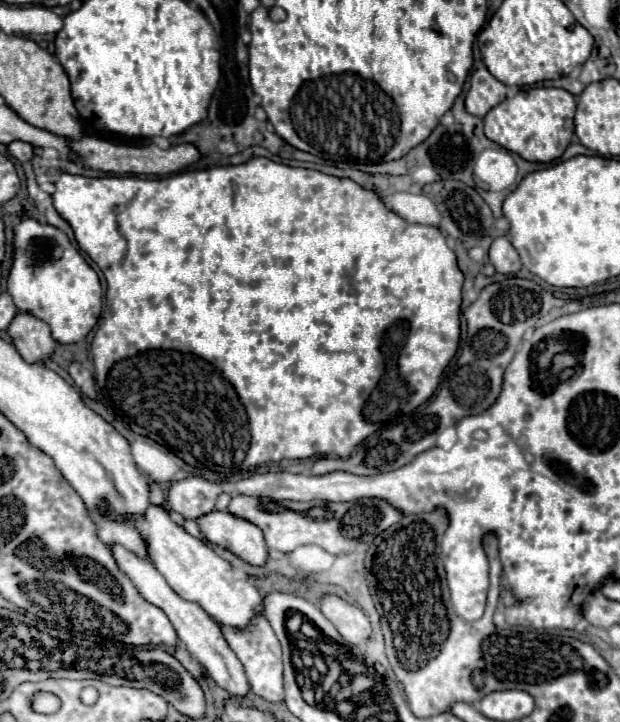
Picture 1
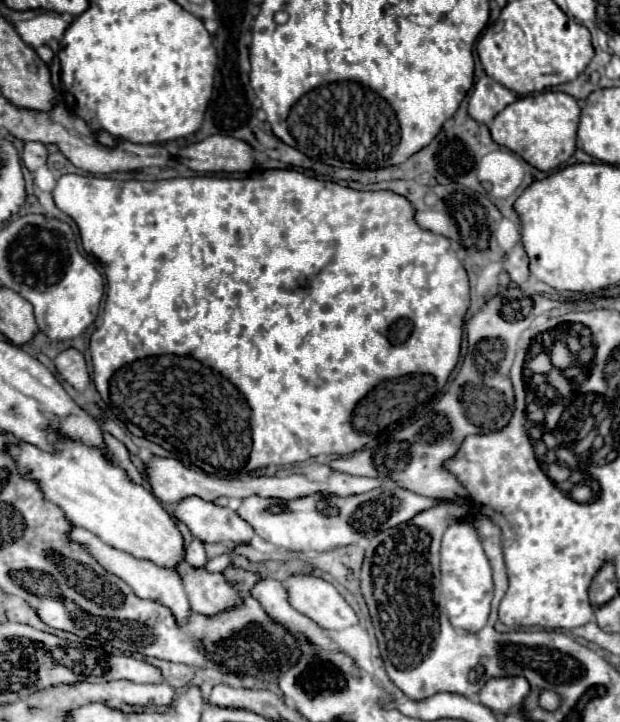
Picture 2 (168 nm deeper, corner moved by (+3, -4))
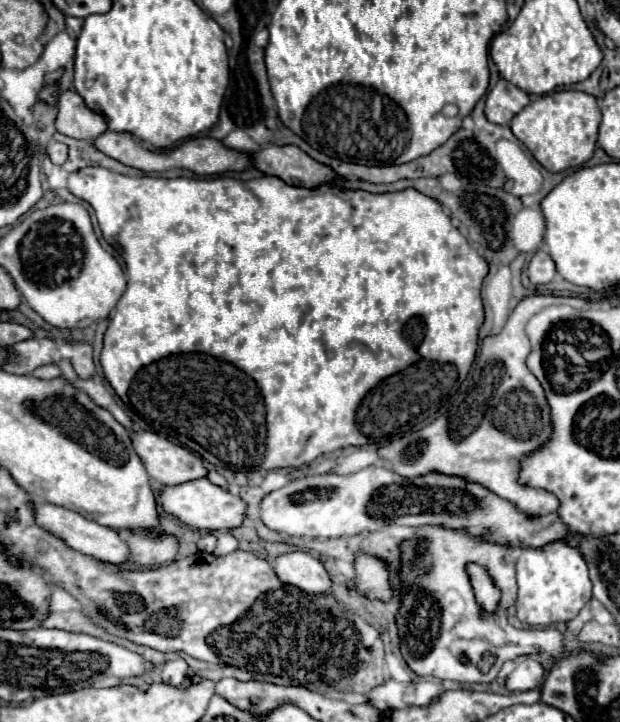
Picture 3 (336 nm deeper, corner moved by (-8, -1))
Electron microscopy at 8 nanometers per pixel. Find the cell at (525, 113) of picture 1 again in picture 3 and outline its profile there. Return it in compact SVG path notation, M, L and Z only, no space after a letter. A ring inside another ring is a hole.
M556 90L524 106L510 122L512 134L532 152L532 156L550 172L576 168L590 160L596 148L600 126L600 108L594 96L578 90Z

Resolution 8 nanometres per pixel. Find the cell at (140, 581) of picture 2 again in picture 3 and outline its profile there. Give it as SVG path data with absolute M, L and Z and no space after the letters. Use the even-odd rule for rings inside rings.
M36 504L36 522L44 530L62 538L70 548L74 548L86 556L94 556L96 560L112 562L112 564L126 564L130 560L130 548L118 532L114 532L112 528L104 528L104 526L100 526L100 524L96 524L96 522L92 522L92 520L84 518L82 514L76 514L68 508L52 506L52 504Z

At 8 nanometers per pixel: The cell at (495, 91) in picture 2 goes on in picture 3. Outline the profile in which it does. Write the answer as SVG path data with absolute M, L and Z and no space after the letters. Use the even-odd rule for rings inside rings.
M500 78L486 96L486 118L494 124L510 124L510 120L530 102L528 94L508 80Z

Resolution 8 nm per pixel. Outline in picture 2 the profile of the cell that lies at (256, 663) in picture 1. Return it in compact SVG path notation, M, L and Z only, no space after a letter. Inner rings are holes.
M203 567L203 571L195 571L191 575L185 573L183 581L191 609L195 609L197 613L215 615L239 603L235 591L223 581L223 575L217 571L211 573Z

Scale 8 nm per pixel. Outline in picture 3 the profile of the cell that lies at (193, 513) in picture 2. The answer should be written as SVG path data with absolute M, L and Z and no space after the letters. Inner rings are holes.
M200 478L196 482L186 482L180 486L170 486L164 488L160 498L160 506L182 520L184 524L196 528L196 530L206 530L206 532L216 532L216 530L234 530L242 526L246 520L246 504L240 496L234 496L230 492L224 492L220 486L214 486L208 478Z

